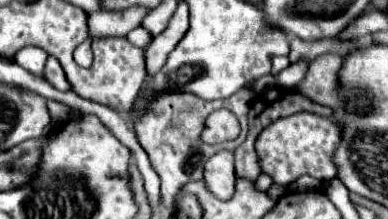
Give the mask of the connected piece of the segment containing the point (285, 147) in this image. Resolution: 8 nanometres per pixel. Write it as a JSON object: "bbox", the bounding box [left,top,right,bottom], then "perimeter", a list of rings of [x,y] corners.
{"bbox":[255,113,343,185],"perimeter":[[[295,113],[271,123],[255,141],[255,151],[259,157],[259,167],[265,175],[273,179],[273,185],[289,185],[301,175],[311,175],[319,181],[331,181],[337,177],[335,169],[335,149],[343,137],[343,125],[331,121],[329,117],[317,113]]]}

